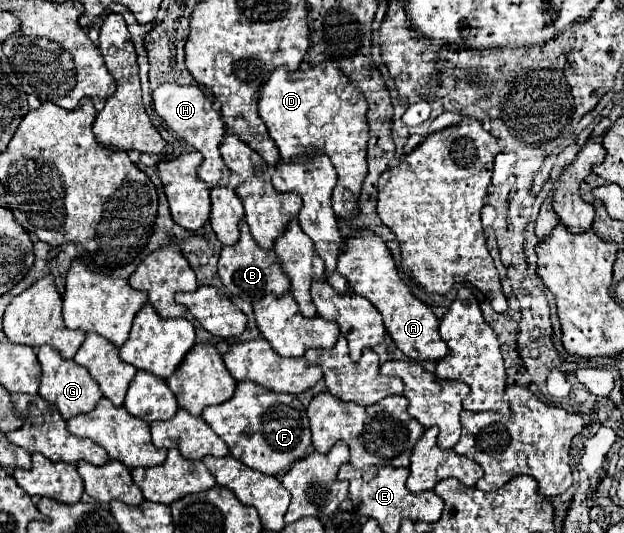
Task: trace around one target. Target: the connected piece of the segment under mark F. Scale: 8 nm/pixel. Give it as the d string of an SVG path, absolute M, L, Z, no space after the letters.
M250 381L238 383L232 399L204 409L202 419L226 441L232 457L266 475L284 473L292 463L304 459L310 447L310 425L298 397L274 393Z

